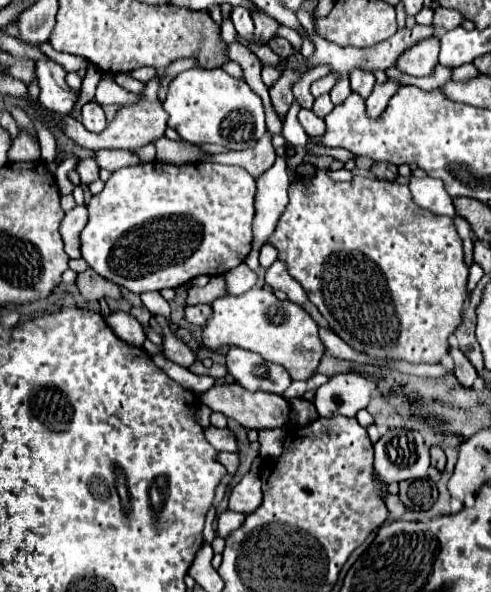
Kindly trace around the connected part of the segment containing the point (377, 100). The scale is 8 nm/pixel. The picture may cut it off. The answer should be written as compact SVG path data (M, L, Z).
M387 78L383 84L375 84L371 96L367 98L367 114L371 118L379 118L381 112L385 110L387 102L391 100L391 96L401 88L401 82L399 80L393 80L393 78Z

